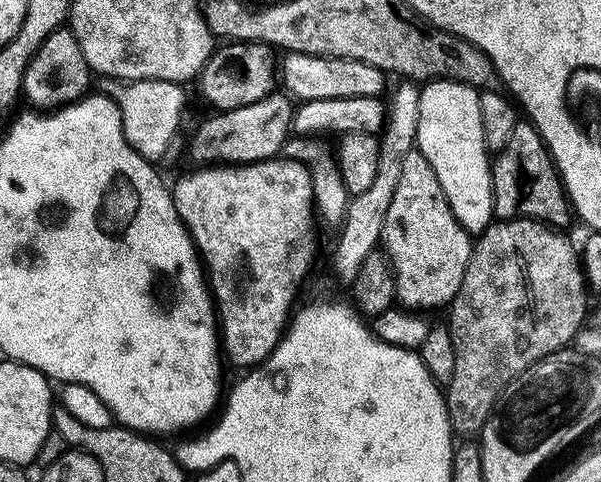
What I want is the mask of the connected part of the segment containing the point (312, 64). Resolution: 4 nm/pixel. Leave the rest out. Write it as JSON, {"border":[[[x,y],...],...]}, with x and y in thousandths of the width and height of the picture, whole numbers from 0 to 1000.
{"border":[[[478,112],[466,147],[466,164],[473,180],[476,172],[474,187],[491,207],[517,214],[519,210],[572,210],[572,201],[641,199],[646,156],[599,127]]]}

